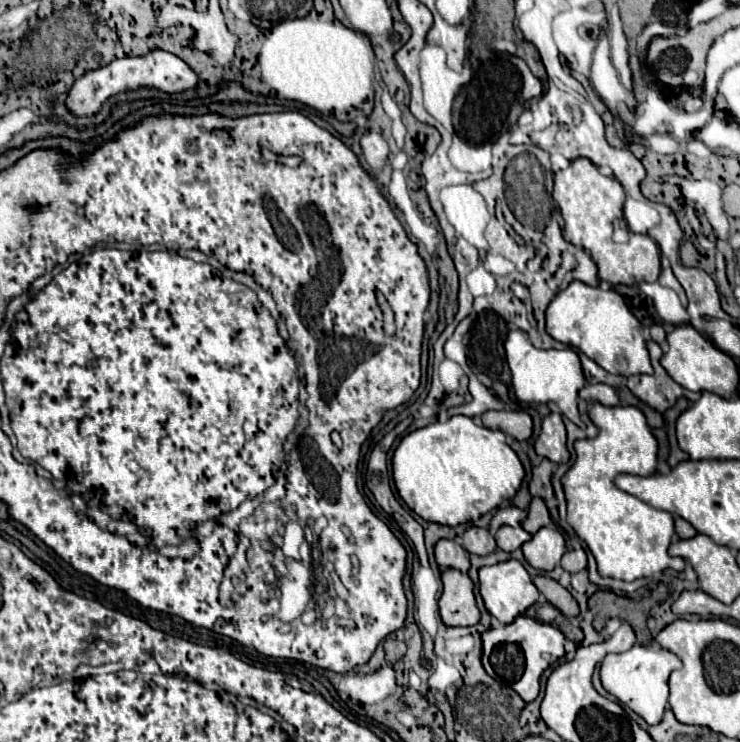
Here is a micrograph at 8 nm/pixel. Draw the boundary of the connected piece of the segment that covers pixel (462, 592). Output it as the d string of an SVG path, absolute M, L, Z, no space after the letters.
M447 569L443 571L443 593L439 597L439 613L449 627L471 627L479 623L479 609L475 603L473 581L469 575Z

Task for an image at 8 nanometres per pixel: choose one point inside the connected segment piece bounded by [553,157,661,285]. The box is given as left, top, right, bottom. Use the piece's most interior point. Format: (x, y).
(592, 205)

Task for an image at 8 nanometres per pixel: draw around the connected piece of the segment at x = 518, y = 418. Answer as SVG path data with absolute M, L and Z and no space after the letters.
M485 411L481 419L485 427L503 431L517 441L529 439L533 431L533 421L525 411Z

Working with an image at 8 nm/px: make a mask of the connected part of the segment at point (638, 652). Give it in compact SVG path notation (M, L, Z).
M633 645L629 651L611 653L601 663L601 683L603 687L615 695L623 705L641 715L649 725L657 725L668 709L669 677L671 671L681 667L681 659L671 651L661 647L643 647Z

